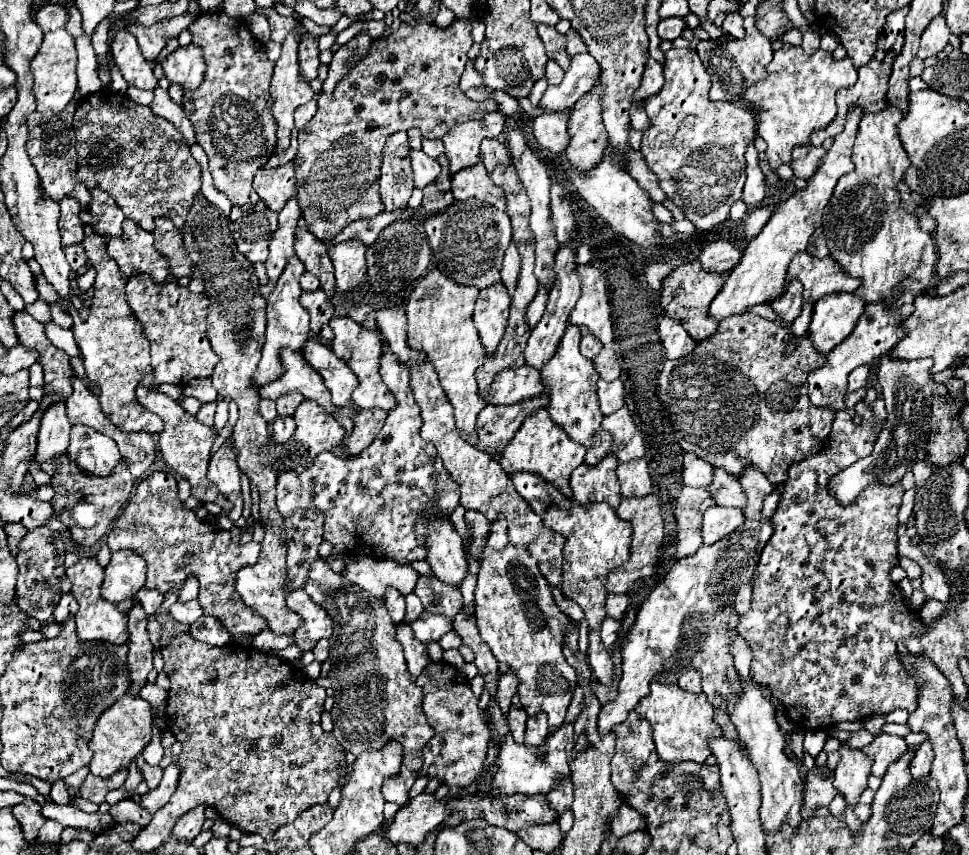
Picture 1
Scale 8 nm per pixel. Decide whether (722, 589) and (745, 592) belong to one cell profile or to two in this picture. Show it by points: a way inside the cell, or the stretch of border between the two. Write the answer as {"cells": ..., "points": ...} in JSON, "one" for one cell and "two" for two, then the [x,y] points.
{"cells":"two","points":[[740,615],[736,609],[732,609],[733,604],[735,603],[735,594],[740,590],[740,587],[742,585],[752,585]]}

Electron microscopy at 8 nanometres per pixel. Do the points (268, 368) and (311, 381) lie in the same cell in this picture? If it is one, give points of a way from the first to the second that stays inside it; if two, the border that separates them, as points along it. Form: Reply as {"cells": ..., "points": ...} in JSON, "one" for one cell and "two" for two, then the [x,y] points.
{"cells":"two","points":[[261,387],[262,385],[270,384],[273,380],[277,380],[279,376],[282,376],[279,351]]}

